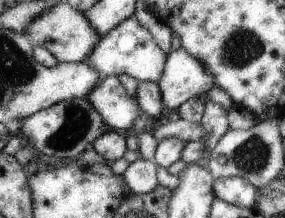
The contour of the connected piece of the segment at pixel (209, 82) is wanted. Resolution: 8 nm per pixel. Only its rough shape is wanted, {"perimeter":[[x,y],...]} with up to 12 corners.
{"perimeter":[[181,47],[168,55],[157,86],[164,113],[215,85],[206,66]]}

